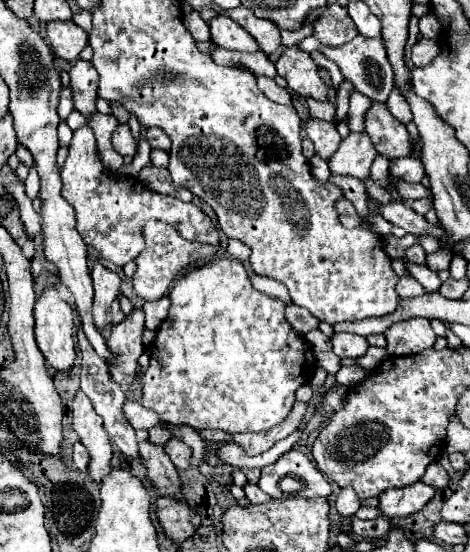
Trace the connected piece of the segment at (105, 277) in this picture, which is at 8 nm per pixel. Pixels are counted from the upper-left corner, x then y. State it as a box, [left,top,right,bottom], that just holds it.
[92,262,122,330]

